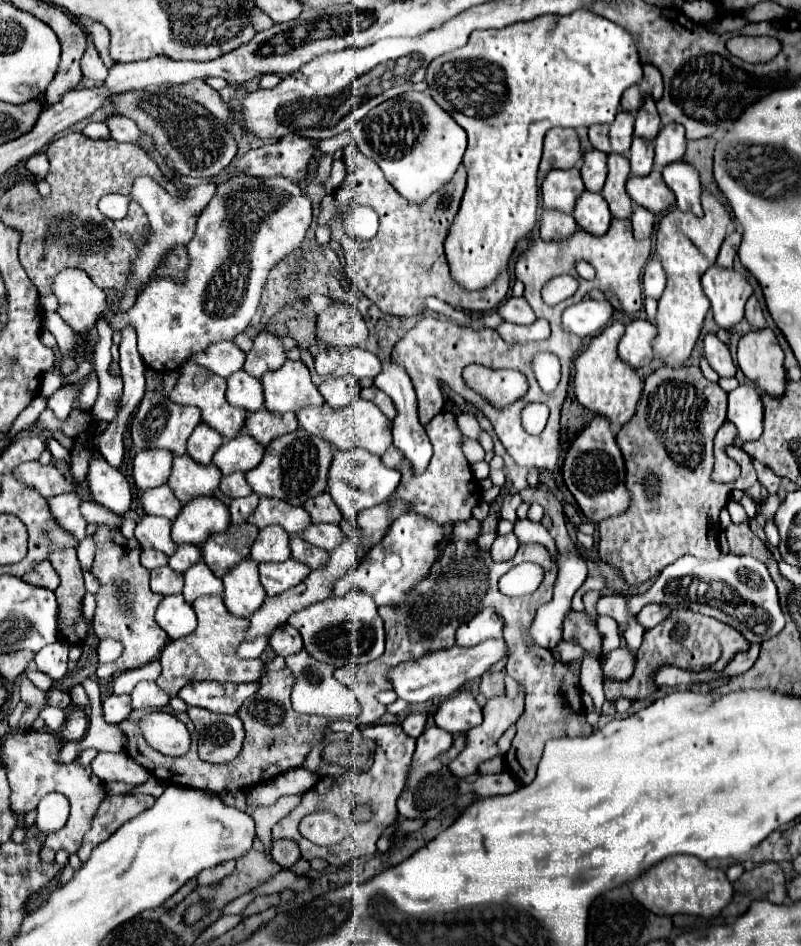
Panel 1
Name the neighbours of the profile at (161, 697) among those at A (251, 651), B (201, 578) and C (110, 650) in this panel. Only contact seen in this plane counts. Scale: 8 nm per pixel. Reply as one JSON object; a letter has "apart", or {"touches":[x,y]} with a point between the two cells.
{"A":"apart","B":"apart","C":"apart"}

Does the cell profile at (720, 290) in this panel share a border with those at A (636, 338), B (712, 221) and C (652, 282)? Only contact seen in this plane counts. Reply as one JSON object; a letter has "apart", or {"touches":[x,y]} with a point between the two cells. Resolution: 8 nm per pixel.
{"A":"apart","B":{"touches":[701,286]},"C":"apart"}

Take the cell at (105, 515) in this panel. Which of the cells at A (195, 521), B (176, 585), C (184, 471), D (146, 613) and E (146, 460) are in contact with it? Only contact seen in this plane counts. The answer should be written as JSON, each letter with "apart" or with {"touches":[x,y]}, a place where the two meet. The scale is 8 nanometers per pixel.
{"A":"apart","B":"apart","C":"apart","D":{"touches":[109,526]},"E":"apart"}

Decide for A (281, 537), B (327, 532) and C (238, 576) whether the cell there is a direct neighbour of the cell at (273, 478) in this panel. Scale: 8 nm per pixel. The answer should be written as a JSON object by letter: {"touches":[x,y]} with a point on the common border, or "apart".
{"A":"apart","B":"apart","C":"apart"}

